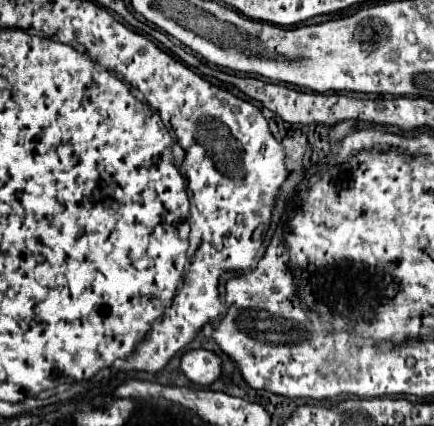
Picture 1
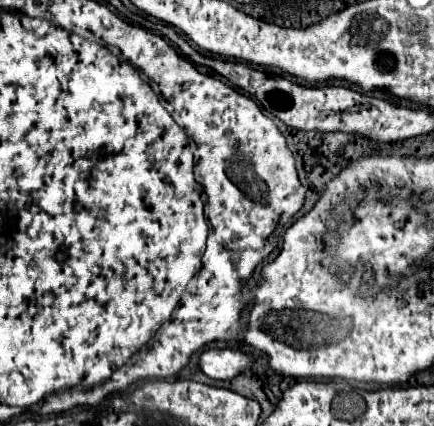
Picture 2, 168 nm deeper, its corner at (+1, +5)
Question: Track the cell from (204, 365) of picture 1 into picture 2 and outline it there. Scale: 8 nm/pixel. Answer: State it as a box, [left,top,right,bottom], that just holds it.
[199,349,251,379]

